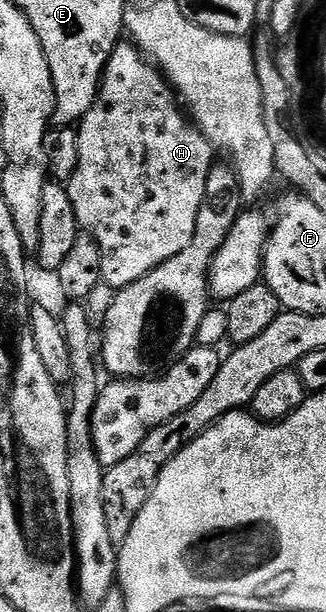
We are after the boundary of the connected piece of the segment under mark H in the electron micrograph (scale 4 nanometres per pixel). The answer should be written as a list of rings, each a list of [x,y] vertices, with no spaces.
[[[121,41],[117,43],[116,48],[114,48],[110,53],[107,65],[104,66],[104,76],[100,78],[100,94],[96,96],[96,99],[94,102],[92,102],[92,108],[87,111],[87,113],[84,115],[84,118],[81,119],[78,124],[78,130],[76,131],[76,166],[72,168],[66,179],[66,186],[70,195],[70,201],[74,205],[74,213],[78,217],[80,226],[83,228],[86,234],[88,234],[89,237],[94,240],[98,249],[100,250],[100,278],[105,284],[109,283],[109,285],[112,286],[112,289],[119,289],[125,287],[126,285],[130,285],[134,281],[138,281],[146,273],[150,273],[154,270],[155,267],[165,263],[165,261],[170,257],[174,257],[178,253],[182,253],[182,249],[188,247],[190,241],[192,240],[194,229],[196,228],[196,222],[198,221],[198,209],[202,209],[202,201],[205,199],[206,195],[206,177],[214,165],[214,158],[212,159],[212,155],[214,156],[214,148],[212,144],[209,143],[208,138],[204,135],[203,130],[201,130],[201,128],[196,125],[191,127],[188,122],[190,122],[189,116],[185,114],[185,112],[178,106],[177,96],[174,94],[172,88],[168,86],[168,80],[165,79],[163,75],[161,75],[160,68],[157,67],[155,63],[145,59],[143,53],[141,53],[141,51],[136,48],[135,43],[131,41]]]

